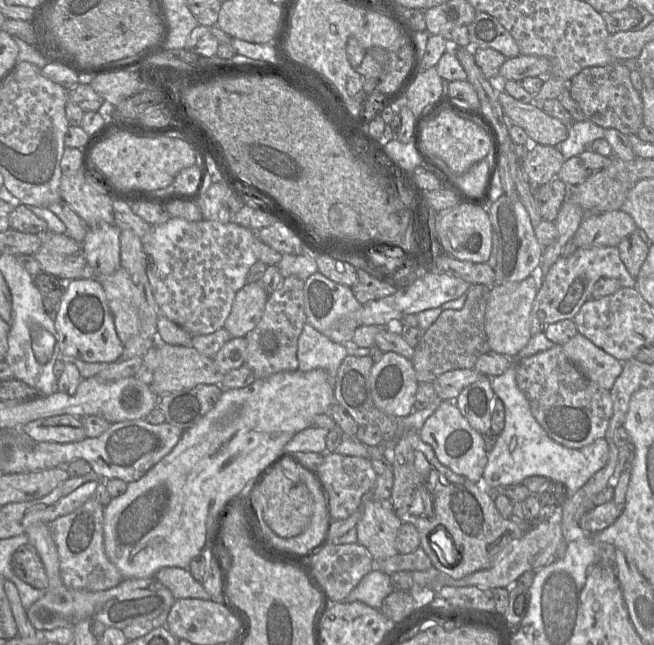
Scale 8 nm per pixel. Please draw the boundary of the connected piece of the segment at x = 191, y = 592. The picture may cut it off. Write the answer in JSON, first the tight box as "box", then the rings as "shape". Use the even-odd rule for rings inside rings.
{"box":[152,567,211,600],"shape":[[[164,567],[159,569],[152,578],[166,586],[175,599],[211,600],[202,583],[196,581],[187,569]]]}

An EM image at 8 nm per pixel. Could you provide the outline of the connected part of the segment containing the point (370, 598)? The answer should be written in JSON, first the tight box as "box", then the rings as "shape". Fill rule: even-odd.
{"box":[342,569,393,609],"shape":[[[374,569],[366,574],[342,602],[360,601],[380,609],[383,600],[393,591],[390,575]]]}

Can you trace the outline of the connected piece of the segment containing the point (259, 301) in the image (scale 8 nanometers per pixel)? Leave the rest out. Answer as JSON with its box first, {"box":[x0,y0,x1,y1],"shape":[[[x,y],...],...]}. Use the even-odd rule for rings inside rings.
{"box":[224,283,268,338],"shape":[[[246,283],[235,295],[224,328],[232,338],[246,337],[258,324],[268,294],[259,283]]]}

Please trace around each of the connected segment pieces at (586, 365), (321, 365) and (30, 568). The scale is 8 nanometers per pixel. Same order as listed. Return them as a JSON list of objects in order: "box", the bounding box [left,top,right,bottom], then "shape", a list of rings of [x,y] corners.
[{"box":[562,334,624,391],"shape":[[[581,334],[562,345],[568,359],[590,380],[610,391],[622,373],[624,363]]]},{"box":[298,323,348,378],"shape":[[[306,323],[298,339],[298,370],[307,372],[325,370],[335,378],[341,362],[347,357],[348,349],[323,335]]]},{"box":[11,543,49,591],"shape":[[[26,543],[12,555],[11,568],[14,574],[28,585],[45,591],[49,580],[42,560],[33,545]]]}]

